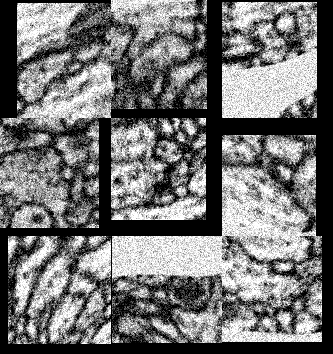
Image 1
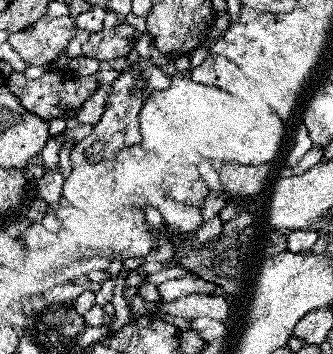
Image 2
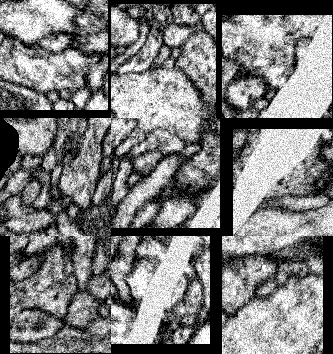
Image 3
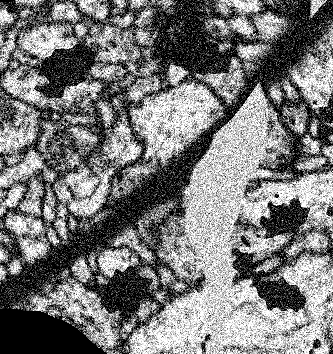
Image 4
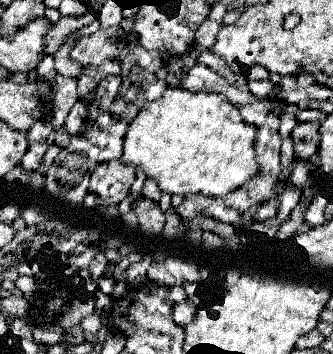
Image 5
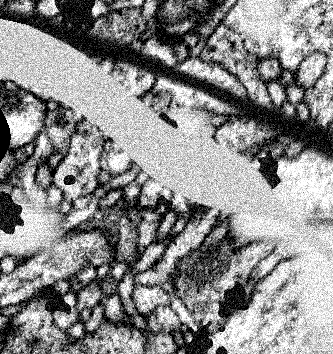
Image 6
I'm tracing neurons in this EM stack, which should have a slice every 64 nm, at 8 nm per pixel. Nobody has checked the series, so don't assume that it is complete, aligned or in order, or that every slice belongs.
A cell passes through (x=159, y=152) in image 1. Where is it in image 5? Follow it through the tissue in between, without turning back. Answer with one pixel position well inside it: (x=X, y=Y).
(x=306, y=138)

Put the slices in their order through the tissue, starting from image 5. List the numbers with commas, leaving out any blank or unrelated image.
5, 2, 6, 4, 3, 1

